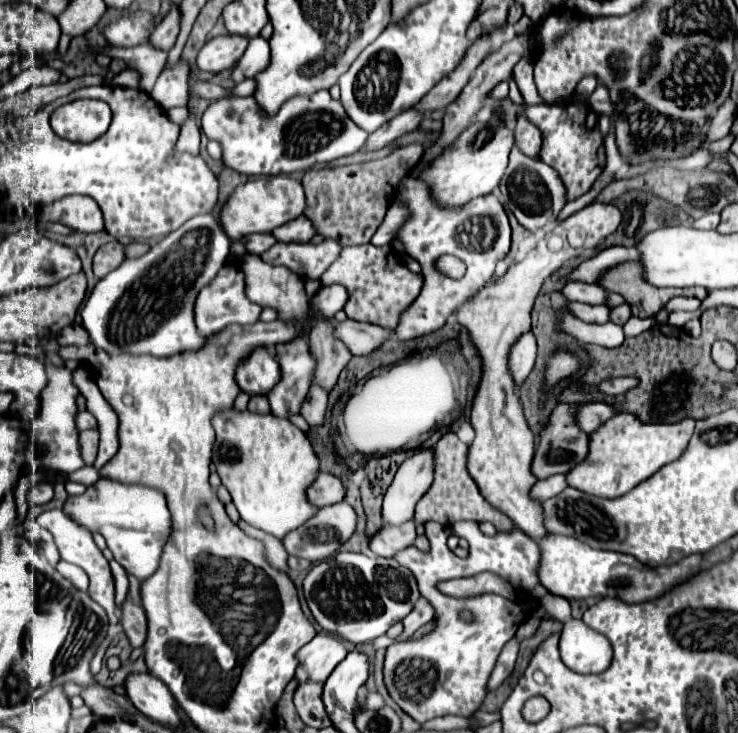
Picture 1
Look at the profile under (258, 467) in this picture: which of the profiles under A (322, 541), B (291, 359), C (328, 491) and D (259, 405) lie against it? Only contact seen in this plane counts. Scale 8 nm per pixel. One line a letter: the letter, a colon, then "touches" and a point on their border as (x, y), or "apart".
A: touches (300, 525)
B: touches (278, 415)
C: touches (306, 493)
D: touches (258, 413)

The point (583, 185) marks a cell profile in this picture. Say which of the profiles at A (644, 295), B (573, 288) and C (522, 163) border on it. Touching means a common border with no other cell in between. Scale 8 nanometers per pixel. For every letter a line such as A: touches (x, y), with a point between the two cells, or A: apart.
A: apart
B: apart
C: touches (558, 174)

